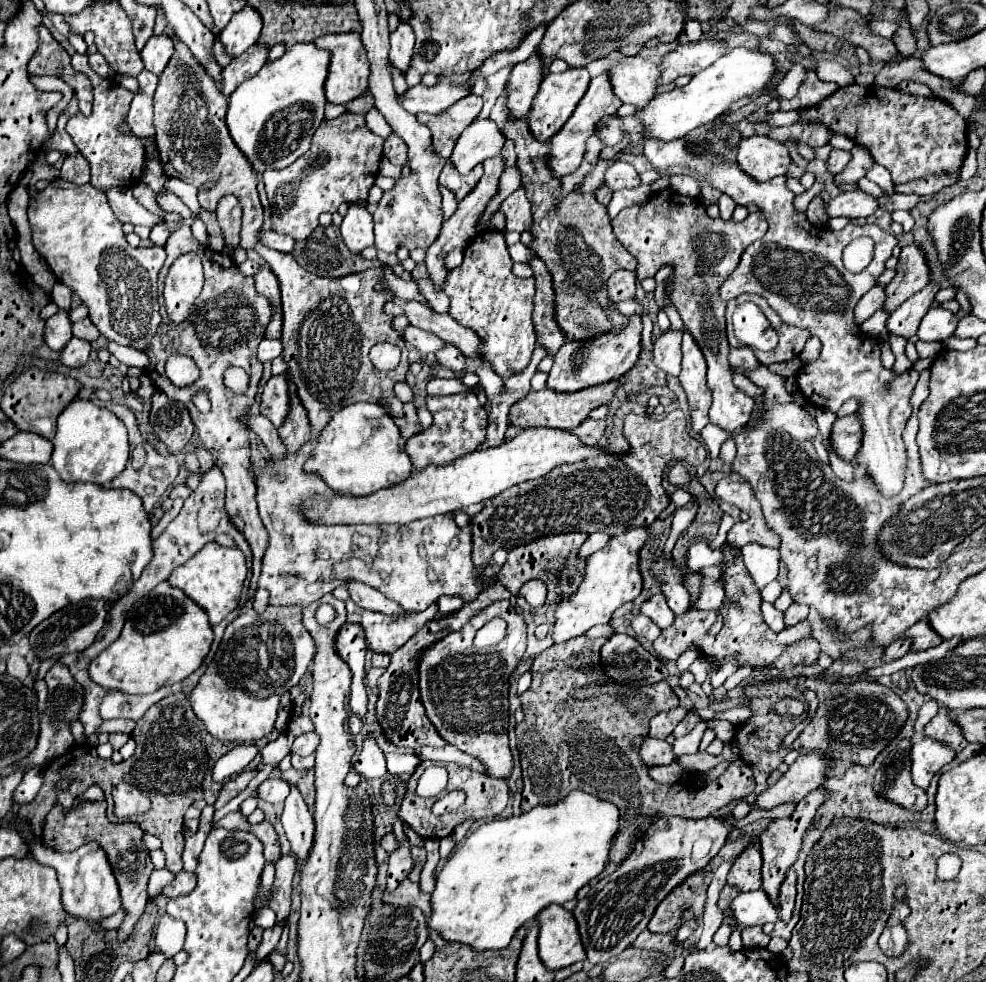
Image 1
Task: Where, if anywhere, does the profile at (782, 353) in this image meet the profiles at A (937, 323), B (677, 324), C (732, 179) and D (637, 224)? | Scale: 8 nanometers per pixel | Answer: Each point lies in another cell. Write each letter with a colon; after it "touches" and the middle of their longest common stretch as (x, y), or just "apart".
A: apart
B: apart
C: touches (772, 309)
D: touches (728, 340)

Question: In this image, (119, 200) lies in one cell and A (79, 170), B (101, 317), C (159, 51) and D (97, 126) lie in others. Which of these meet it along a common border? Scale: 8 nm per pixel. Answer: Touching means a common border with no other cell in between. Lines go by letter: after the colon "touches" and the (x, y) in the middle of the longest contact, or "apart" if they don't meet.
A: apart
B: touches (112, 209)
C: apart
D: touches (119, 187)

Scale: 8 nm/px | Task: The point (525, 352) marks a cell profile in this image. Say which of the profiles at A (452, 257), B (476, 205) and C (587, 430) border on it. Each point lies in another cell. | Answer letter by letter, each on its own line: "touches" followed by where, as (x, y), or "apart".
A: touches (462, 260)
B: touches (472, 239)
C: apart

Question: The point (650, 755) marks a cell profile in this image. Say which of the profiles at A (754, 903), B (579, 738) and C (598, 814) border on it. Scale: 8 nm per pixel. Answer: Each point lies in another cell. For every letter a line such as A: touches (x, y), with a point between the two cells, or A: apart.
A: apart
B: touches (639, 751)
C: apart

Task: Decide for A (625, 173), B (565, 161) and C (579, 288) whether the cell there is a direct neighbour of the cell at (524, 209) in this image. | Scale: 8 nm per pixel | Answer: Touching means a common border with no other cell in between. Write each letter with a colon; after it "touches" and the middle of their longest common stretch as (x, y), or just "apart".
A: apart
B: apart
C: touches (530, 203)

